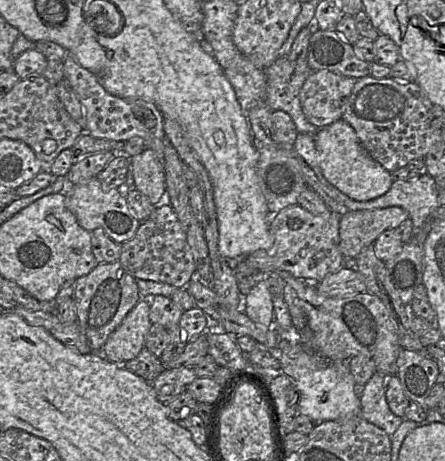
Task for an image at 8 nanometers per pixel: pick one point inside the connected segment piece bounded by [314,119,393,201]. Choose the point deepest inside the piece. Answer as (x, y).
(344, 162)

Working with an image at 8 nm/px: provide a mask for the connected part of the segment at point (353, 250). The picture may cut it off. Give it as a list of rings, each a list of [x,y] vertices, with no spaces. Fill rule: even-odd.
[[[398,206],[347,212],[340,219],[341,253],[344,258],[355,258],[365,246],[374,244],[382,232],[397,229],[408,218],[408,212]]]

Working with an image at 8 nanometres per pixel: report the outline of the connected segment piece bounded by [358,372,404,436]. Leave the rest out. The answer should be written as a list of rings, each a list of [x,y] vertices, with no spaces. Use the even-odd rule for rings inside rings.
[[[375,372],[364,386],[358,387],[358,393],[360,398],[359,415],[391,436],[404,418],[393,414],[387,404],[385,393],[389,377]]]

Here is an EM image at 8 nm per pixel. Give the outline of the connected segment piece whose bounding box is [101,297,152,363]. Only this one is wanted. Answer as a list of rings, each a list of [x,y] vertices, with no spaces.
[[[142,297],[110,334],[101,350],[107,360],[125,363],[138,356],[145,346],[145,339],[152,324],[149,318],[150,299]]]

